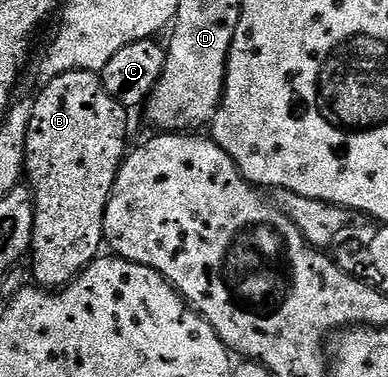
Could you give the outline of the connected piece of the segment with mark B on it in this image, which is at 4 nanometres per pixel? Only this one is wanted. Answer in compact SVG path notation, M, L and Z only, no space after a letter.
M73 69L56 79L45 82L41 88L38 98L32 101L30 105L30 122L26 128L26 167L24 177L30 189L34 192L34 226L32 227L28 262L30 261L31 267L34 268L34 277L38 280L35 282L47 290L54 291L59 287L69 285L78 274L83 273L94 262L95 257L99 256L101 249L98 248L103 248L104 238L102 232L104 231L104 223L102 220L106 214L110 193L114 189L114 180L118 174L118 168L122 166L122 162L125 161L128 152L128 144L126 145L126 113L128 113L128 109L127 106L121 105L116 99L112 99L112 95L108 95L108 91L104 91L101 76L93 69Z

